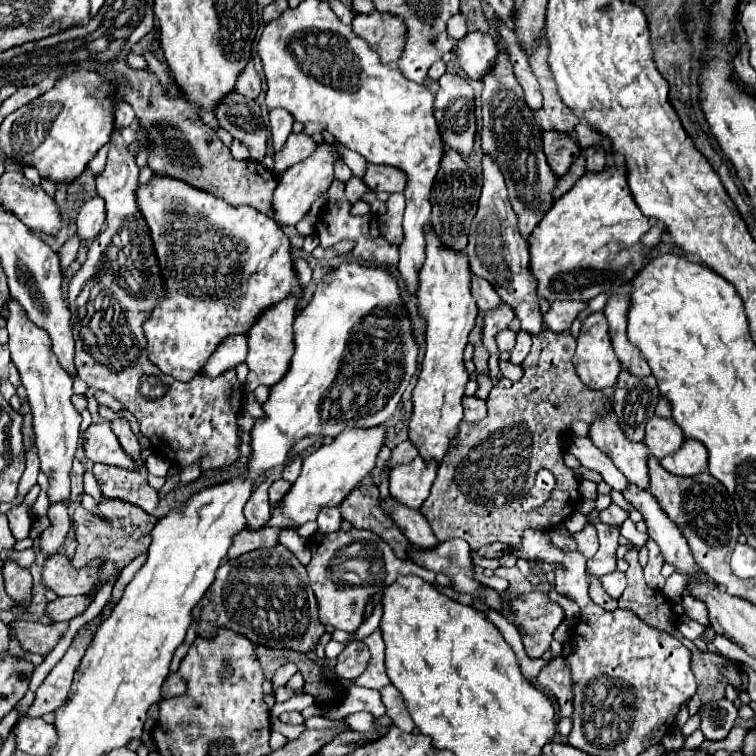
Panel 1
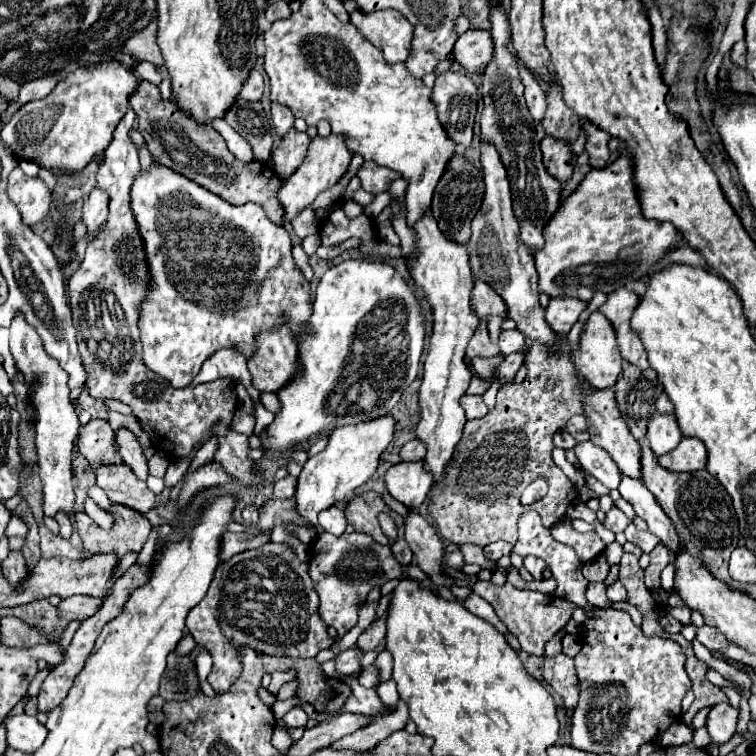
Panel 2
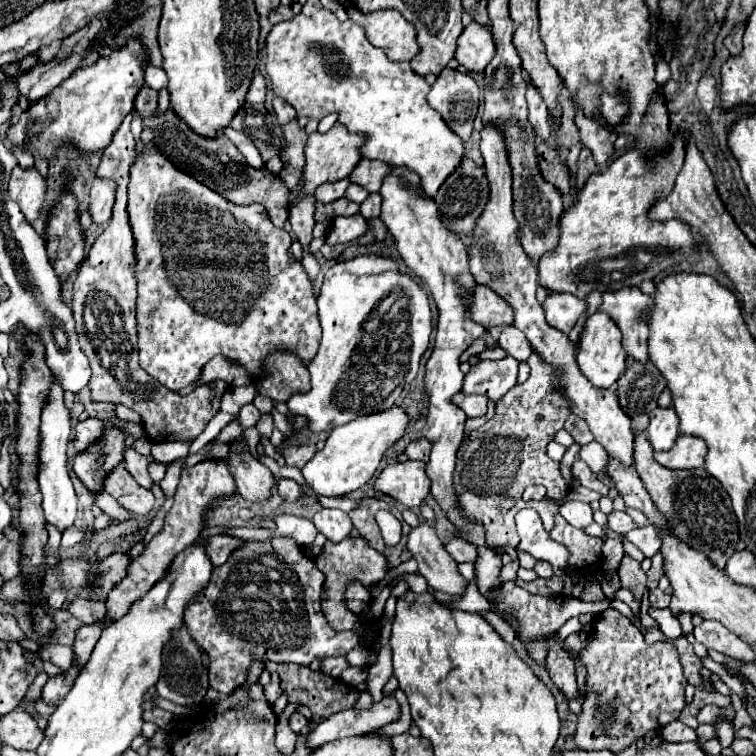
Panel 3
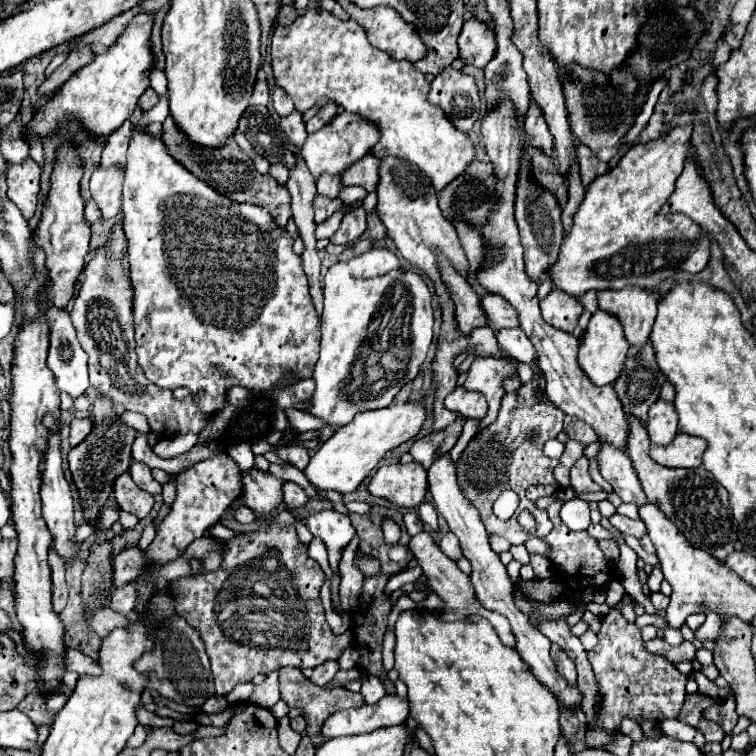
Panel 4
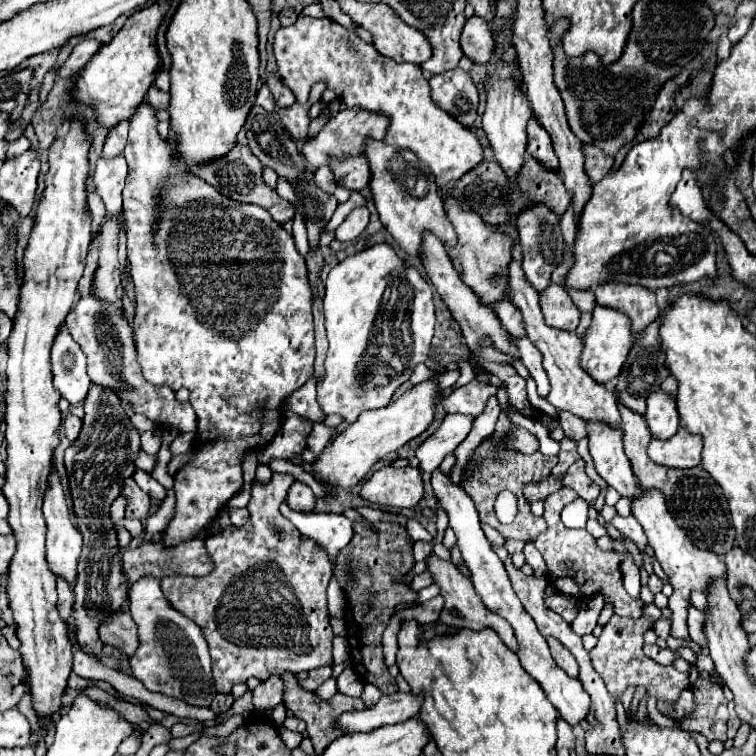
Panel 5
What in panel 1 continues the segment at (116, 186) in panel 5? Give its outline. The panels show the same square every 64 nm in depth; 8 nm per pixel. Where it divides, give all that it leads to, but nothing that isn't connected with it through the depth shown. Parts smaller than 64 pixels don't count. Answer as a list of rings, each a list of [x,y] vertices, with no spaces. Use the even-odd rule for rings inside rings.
[[[96,196],[92,200],[88,200],[80,214],[78,214],[78,238],[80,238],[80,244],[86,246],[92,238],[96,238],[96,234],[102,230],[102,224],[104,224],[104,218],[106,218],[106,210],[104,210],[104,202]]]

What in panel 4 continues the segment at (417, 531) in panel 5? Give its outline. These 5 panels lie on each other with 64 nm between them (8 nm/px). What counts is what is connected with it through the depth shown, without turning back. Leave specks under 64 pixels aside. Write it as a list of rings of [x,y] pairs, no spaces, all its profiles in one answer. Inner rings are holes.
[[[408,512],[404,515],[404,524],[410,536],[415,536],[418,532],[423,530],[422,522],[419,516],[413,512]]]

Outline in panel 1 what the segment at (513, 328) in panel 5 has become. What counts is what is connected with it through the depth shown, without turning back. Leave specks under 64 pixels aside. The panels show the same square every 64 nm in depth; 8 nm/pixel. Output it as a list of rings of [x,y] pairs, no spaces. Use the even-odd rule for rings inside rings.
[[[472,274],[470,290],[472,290],[472,296],[474,296],[474,300],[482,312],[486,312],[488,308],[496,308],[496,304],[500,304],[500,296],[492,288],[492,284],[484,278],[478,278]]]

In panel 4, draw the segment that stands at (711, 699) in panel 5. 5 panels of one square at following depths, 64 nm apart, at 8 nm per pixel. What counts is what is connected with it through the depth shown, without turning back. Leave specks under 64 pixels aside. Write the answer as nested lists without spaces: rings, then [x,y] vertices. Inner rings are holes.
[[[702,720],[698,724],[698,732],[702,732],[702,736],[708,742],[720,742],[724,738],[724,730],[718,724],[712,724],[712,722],[706,722],[706,720]]]

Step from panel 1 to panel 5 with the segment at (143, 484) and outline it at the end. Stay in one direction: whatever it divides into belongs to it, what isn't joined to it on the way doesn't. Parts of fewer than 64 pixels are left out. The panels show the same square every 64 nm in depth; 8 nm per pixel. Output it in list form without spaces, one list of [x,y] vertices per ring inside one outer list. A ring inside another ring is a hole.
[[[132,478],[124,480],[120,496],[126,498],[126,518],[138,518],[138,520],[148,518],[150,496],[146,492],[142,492]]]

